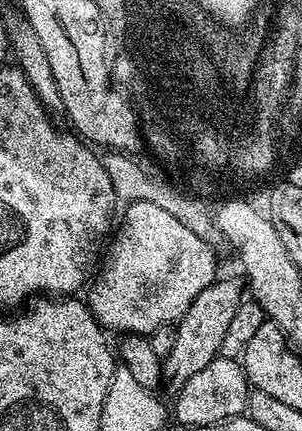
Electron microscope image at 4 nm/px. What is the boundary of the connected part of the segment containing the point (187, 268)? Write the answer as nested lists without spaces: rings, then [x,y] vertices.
[[[146,202],[128,203],[124,210],[125,215],[122,218],[120,215],[107,253],[88,287],[87,305],[94,320],[106,331],[122,330],[120,333],[125,336],[148,336],[155,332],[155,328],[172,326],[181,321],[187,308],[191,308],[191,300],[195,300],[195,296],[199,296],[199,292],[203,292],[203,288],[210,286],[218,277],[217,258],[209,247],[210,243],[187,228],[187,224],[175,220],[171,212]]]

